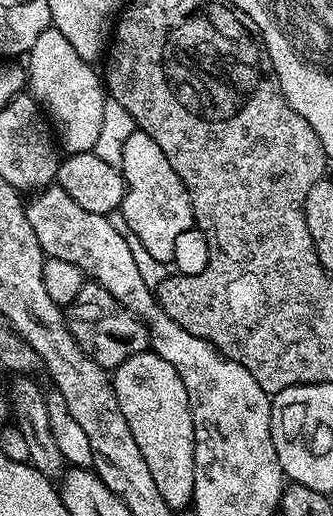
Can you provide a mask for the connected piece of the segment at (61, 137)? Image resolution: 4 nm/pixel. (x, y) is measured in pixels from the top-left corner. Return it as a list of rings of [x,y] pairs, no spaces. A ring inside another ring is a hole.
[[[54,28],[37,36],[37,44],[33,44],[27,60],[25,69],[30,93],[49,119],[58,145],[67,154],[92,153],[97,136],[101,136],[101,120],[108,100],[100,71],[92,63],[81,60],[73,44]]]

